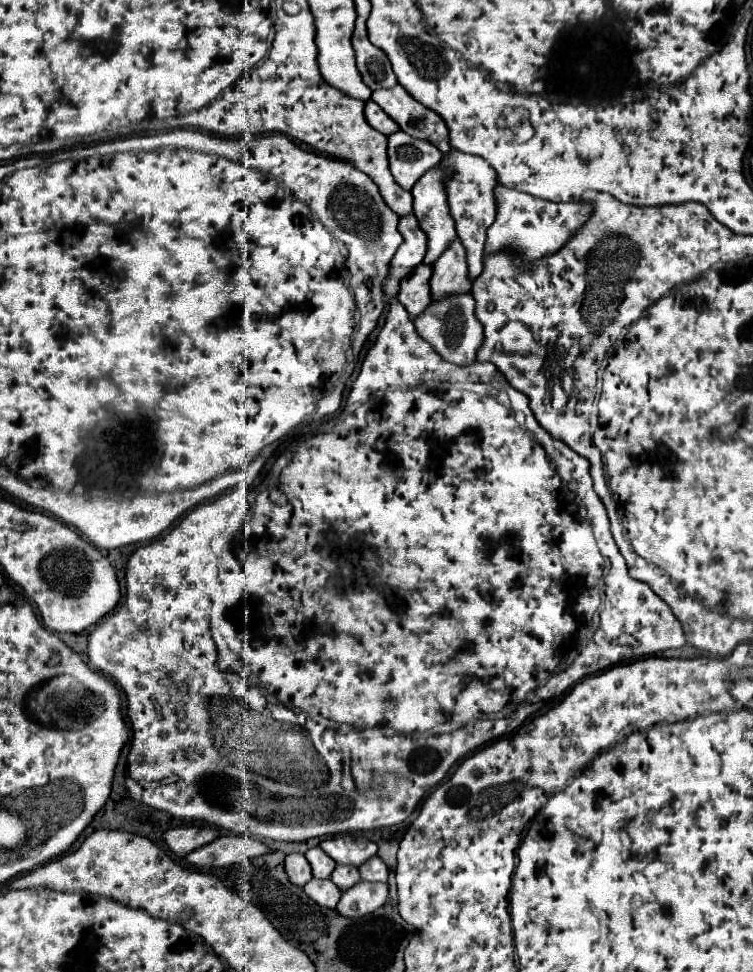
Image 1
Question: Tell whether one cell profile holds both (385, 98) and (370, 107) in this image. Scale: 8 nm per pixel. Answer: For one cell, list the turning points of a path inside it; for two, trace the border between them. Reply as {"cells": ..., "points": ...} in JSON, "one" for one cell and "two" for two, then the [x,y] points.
{"cells":"two","points":[[370,100],[377,103],[377,105],[379,105],[379,107],[383,109],[384,114],[387,114],[391,119],[394,119],[399,124],[400,130]]}

